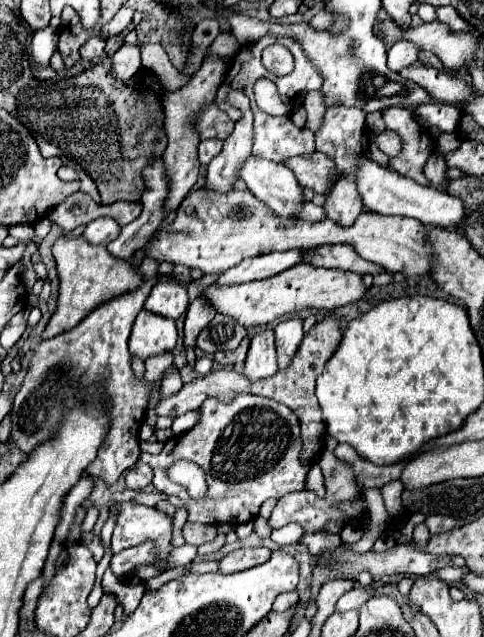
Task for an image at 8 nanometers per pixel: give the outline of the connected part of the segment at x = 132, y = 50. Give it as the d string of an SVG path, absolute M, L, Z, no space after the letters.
M123 44L113 56L111 56L111 72L117 80L125 82L131 80L141 68L141 56L137 46Z

